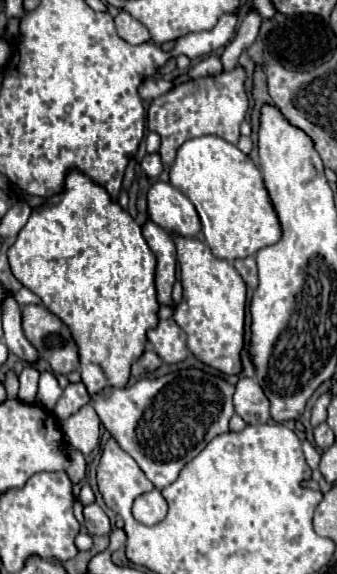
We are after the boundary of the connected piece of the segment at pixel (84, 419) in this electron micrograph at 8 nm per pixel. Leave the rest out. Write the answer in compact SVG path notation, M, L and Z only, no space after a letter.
M92 404L82 406L76 414L72 414L62 424L62 436L64 442L68 442L72 448L80 450L84 456L90 454L98 442L100 442L100 418L94 412Z

